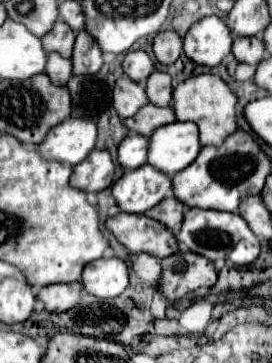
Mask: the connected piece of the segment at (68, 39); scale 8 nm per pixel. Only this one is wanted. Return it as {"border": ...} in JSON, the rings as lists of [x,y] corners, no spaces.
{"border":[[[57,20],[53,32],[45,34],[41,40],[43,40],[47,52],[59,52],[59,54],[65,56],[65,58],[69,58],[69,56],[73,54],[75,32],[73,32],[63,20]]]}

